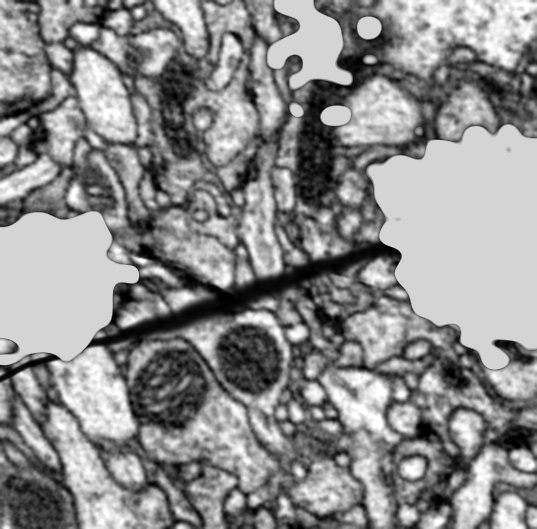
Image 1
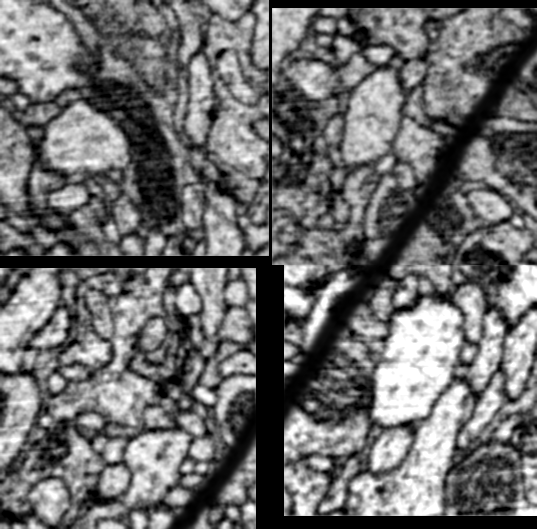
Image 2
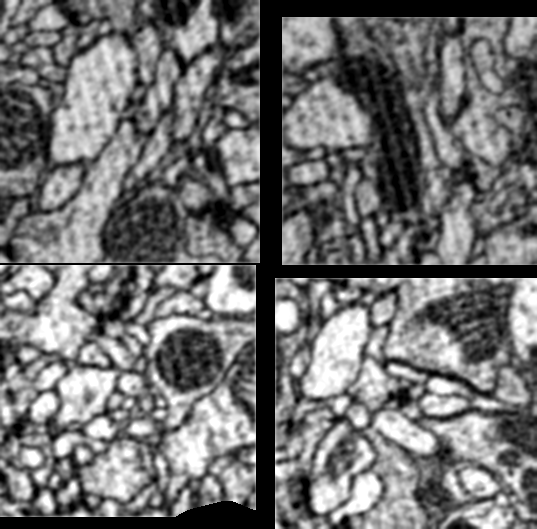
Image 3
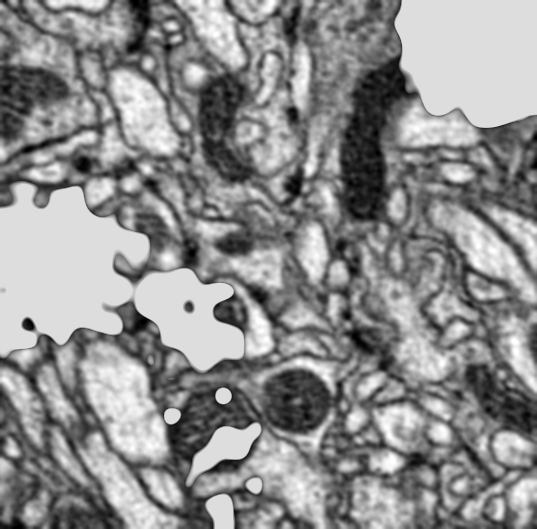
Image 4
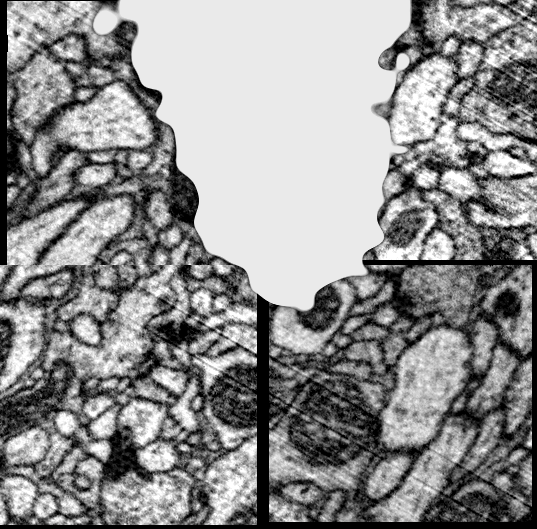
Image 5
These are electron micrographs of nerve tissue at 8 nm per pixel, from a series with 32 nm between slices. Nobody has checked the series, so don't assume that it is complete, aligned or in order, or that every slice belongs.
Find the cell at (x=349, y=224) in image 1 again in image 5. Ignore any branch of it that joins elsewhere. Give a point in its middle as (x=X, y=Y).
(x=160, y=257)

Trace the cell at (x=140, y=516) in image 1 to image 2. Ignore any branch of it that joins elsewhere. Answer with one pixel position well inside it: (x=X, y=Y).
(x=403, y=508)

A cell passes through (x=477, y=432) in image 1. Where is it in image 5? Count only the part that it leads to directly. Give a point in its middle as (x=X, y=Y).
(x=26, y=449)

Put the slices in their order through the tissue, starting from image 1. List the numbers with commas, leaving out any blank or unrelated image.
1, 2, 3, 4, 5

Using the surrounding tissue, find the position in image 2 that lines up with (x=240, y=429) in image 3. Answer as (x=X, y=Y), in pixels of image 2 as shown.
(x=300, y=436)

